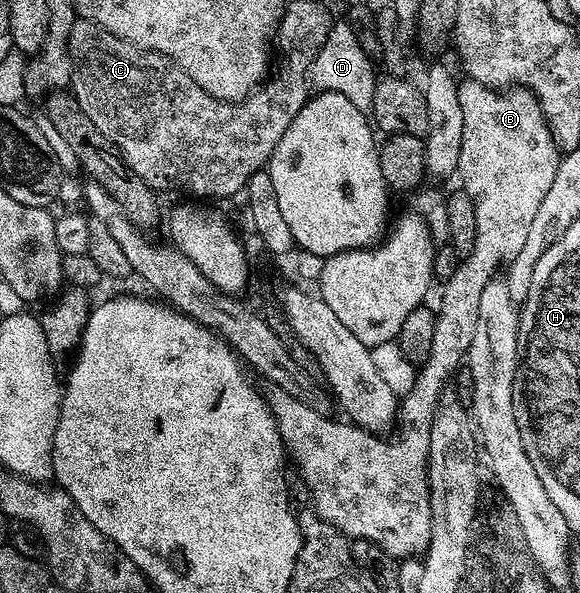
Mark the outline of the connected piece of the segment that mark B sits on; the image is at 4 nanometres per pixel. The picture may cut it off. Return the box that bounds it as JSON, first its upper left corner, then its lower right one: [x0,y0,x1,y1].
[266,80,562,560]

